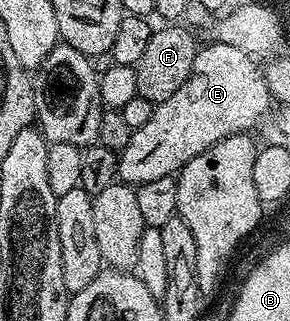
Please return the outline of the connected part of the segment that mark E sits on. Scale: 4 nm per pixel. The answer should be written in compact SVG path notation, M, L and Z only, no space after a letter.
M210 42L211 45L196 52L193 71L167 100L156 104L154 113L148 123L132 132L129 143L119 153L118 178L124 184L138 187L154 179L174 176L193 158L207 150L213 143L229 138L234 134L250 132L265 119L263 118L273 106L273 98L268 89L266 74L257 67L258 62L250 53L228 44Z

